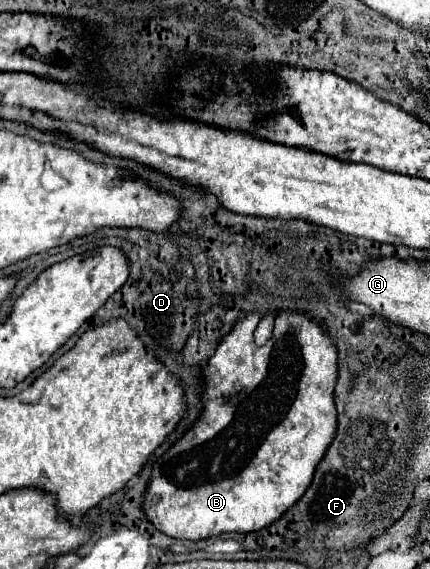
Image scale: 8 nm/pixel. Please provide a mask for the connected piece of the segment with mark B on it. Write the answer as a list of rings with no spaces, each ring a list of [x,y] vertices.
[[[291,312],[291,314],[279,314],[273,326],[273,336],[271,340],[257,348],[253,342],[253,330],[259,324],[259,314],[247,314],[243,320],[239,320],[233,328],[233,332],[229,336],[225,336],[221,340],[221,344],[217,346],[215,354],[209,358],[207,366],[203,368],[203,384],[205,384],[205,396],[203,396],[203,410],[201,416],[197,418],[197,422],[189,428],[189,432],[185,432],[175,444],[173,448],[169,448],[155,464],[151,470],[151,482],[145,490],[143,496],[143,512],[147,514],[147,518],[153,522],[153,526],[171,536],[171,538],[181,538],[181,540],[205,540],[211,536],[221,536],[221,534],[233,534],[233,532],[255,532],[261,530],[265,526],[271,526],[275,520],[279,520],[307,490],[307,486],[311,484],[313,472],[317,468],[317,464],[321,462],[327,446],[331,444],[331,440],[335,438],[335,430],[337,430],[337,414],[335,414],[335,404],[333,404],[333,388],[337,382],[337,366],[335,366],[335,346],[331,344],[331,340],[327,338],[327,334],[321,330],[319,324],[311,322],[307,316],[299,314],[299,312]]]

